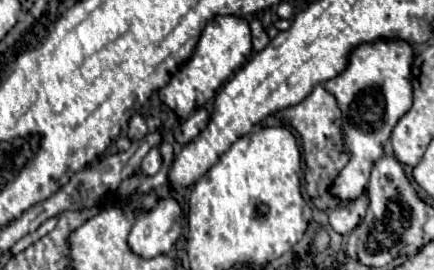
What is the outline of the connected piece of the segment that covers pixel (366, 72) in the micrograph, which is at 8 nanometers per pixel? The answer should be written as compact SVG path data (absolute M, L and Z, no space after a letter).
M377 39L357 45L349 55L345 71L325 81L325 89L337 99L343 113L345 147L349 153L353 153L349 165L335 177L331 185L331 193L335 193L341 201L351 201L365 191L371 167L383 155L383 143L389 139L397 119L409 111L413 103L411 63L413 47L407 41Z

